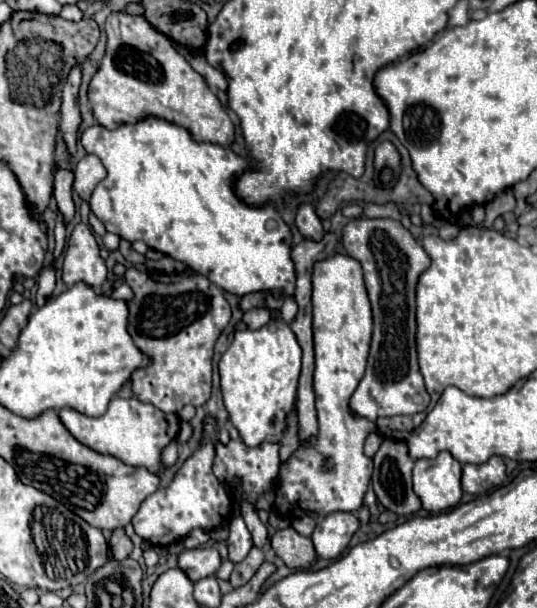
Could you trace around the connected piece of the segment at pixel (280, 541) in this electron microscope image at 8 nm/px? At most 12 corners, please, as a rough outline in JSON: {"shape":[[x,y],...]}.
{"shape":[[293,527],[277,531],[271,545],[289,569],[317,561],[311,539]]}

